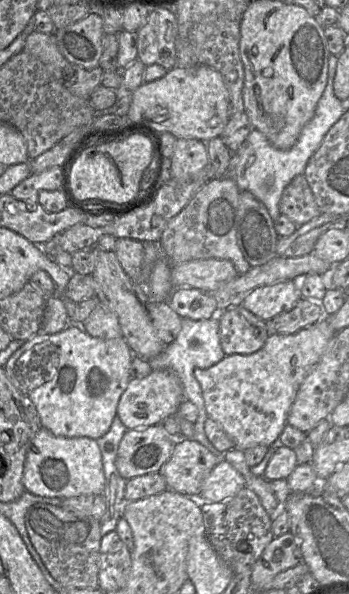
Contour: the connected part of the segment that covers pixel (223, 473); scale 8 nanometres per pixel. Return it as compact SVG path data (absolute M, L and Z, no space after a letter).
M221 460L205 479L199 494L203 502L221 502L246 487L243 475L226 460Z

